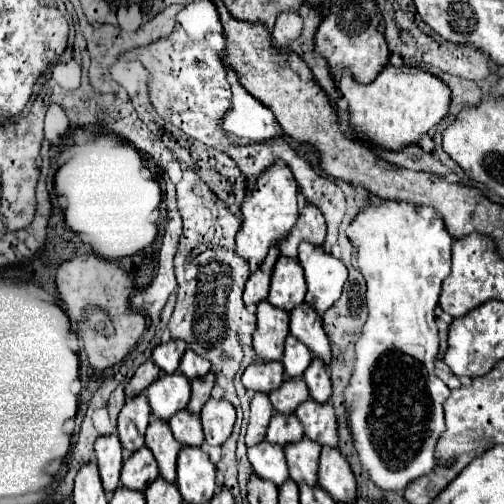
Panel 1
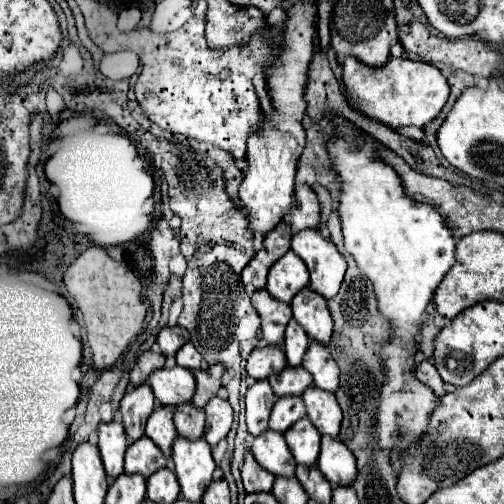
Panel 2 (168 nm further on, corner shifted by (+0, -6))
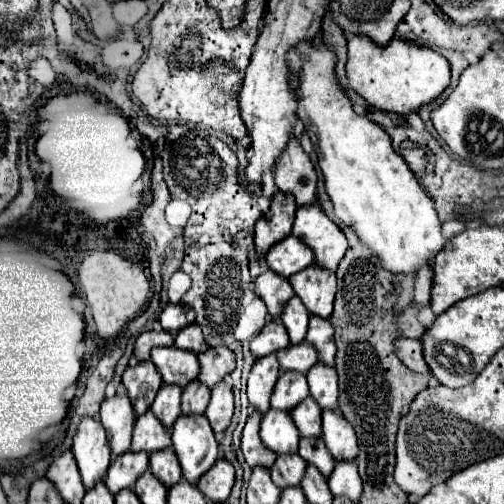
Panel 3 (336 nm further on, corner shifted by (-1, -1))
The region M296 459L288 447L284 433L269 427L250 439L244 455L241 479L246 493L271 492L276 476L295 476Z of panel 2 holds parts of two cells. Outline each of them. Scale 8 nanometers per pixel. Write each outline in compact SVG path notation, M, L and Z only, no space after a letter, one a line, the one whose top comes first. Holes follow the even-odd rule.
M269 427L259 436L250 439L249 449L262 468L276 476L295 476L296 459L288 447L284 433Z
M247 449L241 468L241 479L246 493L271 492L275 477L272 472L262 468L250 449Z

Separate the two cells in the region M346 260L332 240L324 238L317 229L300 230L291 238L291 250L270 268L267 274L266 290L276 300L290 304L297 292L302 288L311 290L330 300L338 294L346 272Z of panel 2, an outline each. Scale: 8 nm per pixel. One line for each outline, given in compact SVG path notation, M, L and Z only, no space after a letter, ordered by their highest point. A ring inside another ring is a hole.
M318 228L300 230L291 238L291 250L300 256L300 259L302 259L308 267L310 275L308 287L310 287L311 290L320 294L326 301L338 294L347 270L347 263L346 260L344 260L344 255L339 252L332 240L324 238Z
M288 250L268 271L265 288L276 300L290 304L297 292L308 287L309 279L305 262Z

